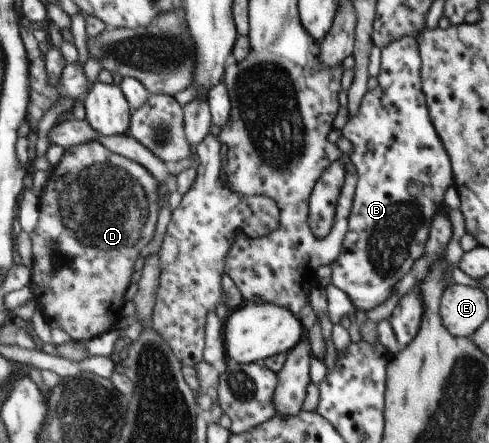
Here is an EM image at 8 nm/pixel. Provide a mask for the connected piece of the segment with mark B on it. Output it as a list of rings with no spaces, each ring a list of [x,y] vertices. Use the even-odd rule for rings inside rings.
[[[405,36],[405,38],[399,38],[399,40],[391,42],[387,48],[383,48],[383,50],[381,50],[380,72],[377,76],[377,80],[379,81],[377,88],[370,90],[365,94],[363,100],[361,100],[359,112],[350,116],[349,122],[342,128],[342,136],[347,138],[347,140],[351,142],[351,146],[353,146],[350,159],[356,166],[358,182],[356,184],[351,214],[348,218],[348,231],[343,239],[343,250],[341,251],[340,257],[337,258],[333,264],[330,264],[332,270],[331,282],[333,285],[337,286],[339,290],[343,290],[343,292],[349,296],[351,302],[355,305],[356,310],[369,312],[369,310],[372,310],[375,306],[383,304],[383,302],[392,295],[395,284],[397,284],[397,282],[413,268],[415,260],[423,256],[425,244],[427,244],[431,228],[431,222],[433,222],[433,216],[437,214],[439,208],[442,208],[445,205],[443,199],[447,188],[449,188],[449,186],[455,186],[451,159],[449,158],[449,154],[447,154],[447,150],[445,150],[445,147],[443,146],[443,141],[437,134],[429,116],[425,94],[423,94],[422,90],[421,65],[421,56],[419,54],[416,38]],[[417,184],[421,185],[421,192],[419,192],[417,196],[413,196],[413,194],[409,192],[409,187],[417,186]]]

